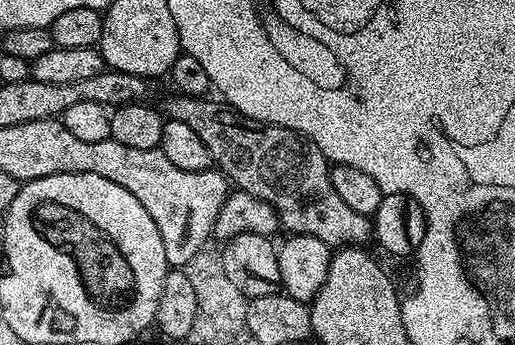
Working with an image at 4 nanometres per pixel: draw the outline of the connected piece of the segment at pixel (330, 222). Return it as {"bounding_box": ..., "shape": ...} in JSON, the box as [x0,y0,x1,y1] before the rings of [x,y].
{"bounding_box":[161,92,372,248],"shape":[[[178,92],[172,95],[172,98],[161,106],[162,113],[167,118],[181,120],[181,124],[189,124],[189,128],[193,128],[193,132],[201,136],[205,148],[209,148],[212,163],[227,177],[228,183],[235,190],[244,190],[249,196],[257,196],[268,202],[275,209],[279,225],[284,231],[287,229],[291,234],[317,236],[317,240],[332,248],[362,247],[367,241],[372,241],[372,219],[361,212],[353,212],[353,208],[349,208],[349,204],[345,204],[345,200],[337,196],[331,183],[331,166],[327,157],[308,138],[286,130],[284,126],[270,126],[264,122],[254,122],[252,118],[232,116],[231,107],[222,100],[210,102],[210,97],[207,96],[194,98]]]}

